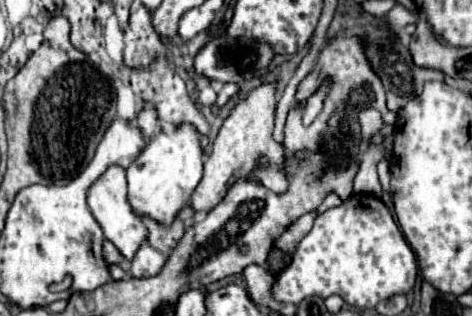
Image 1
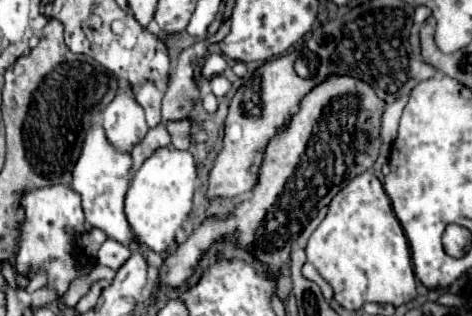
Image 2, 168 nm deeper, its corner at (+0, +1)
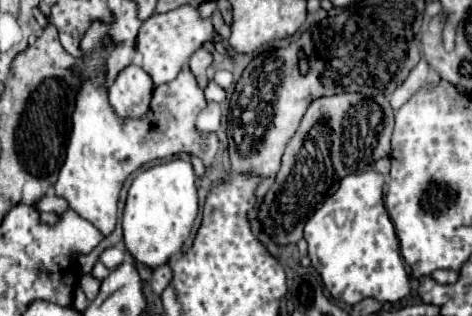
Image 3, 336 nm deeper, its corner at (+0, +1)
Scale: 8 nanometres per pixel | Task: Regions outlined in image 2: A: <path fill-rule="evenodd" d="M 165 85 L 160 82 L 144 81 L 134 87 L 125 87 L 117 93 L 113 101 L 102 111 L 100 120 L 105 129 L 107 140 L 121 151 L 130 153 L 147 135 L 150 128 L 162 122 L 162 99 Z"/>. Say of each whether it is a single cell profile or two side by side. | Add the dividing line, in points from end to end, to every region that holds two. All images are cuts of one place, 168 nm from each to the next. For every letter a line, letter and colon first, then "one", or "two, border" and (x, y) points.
A: two, border (134, 90), (134, 99), (143, 109), (146, 125), (149, 128)

